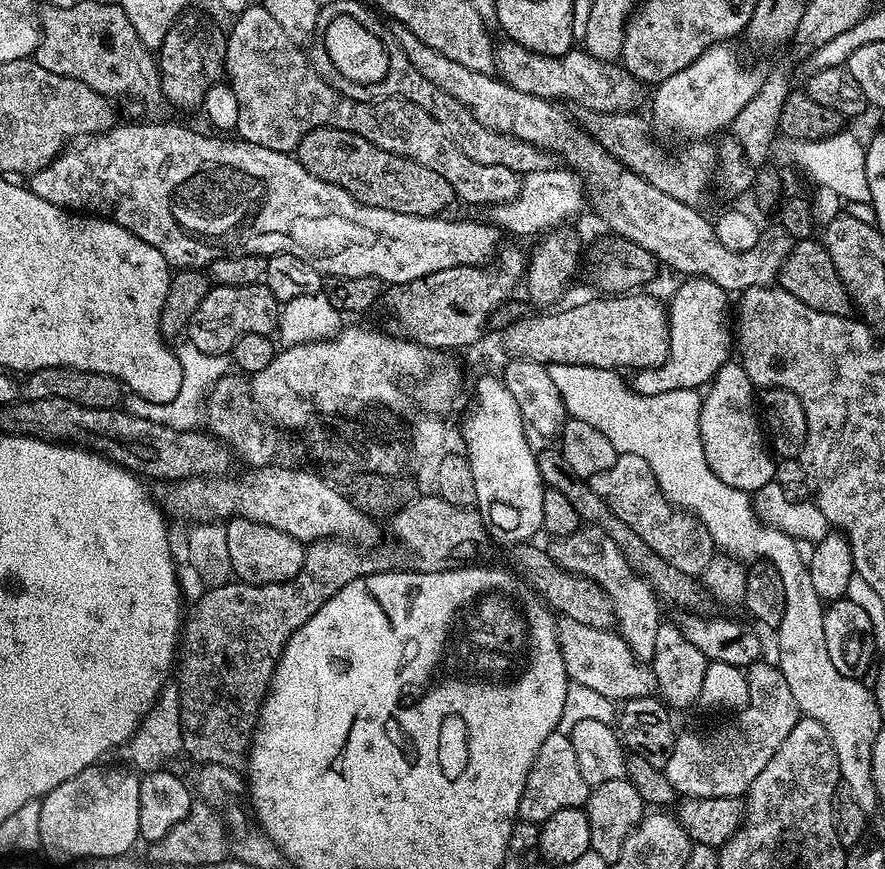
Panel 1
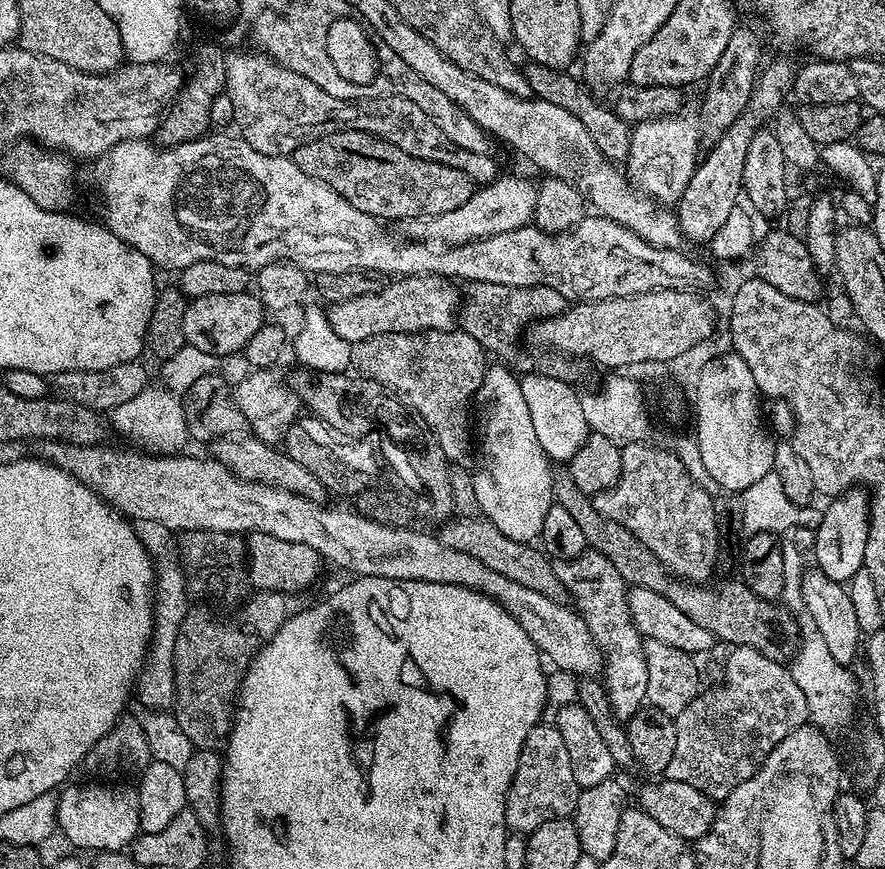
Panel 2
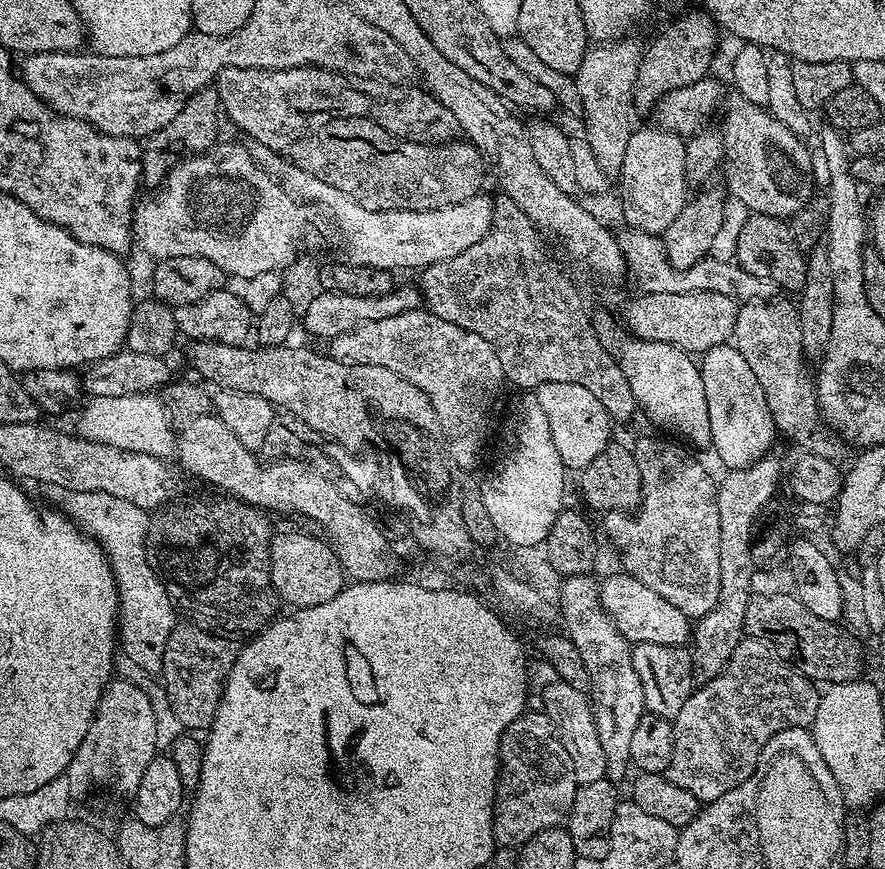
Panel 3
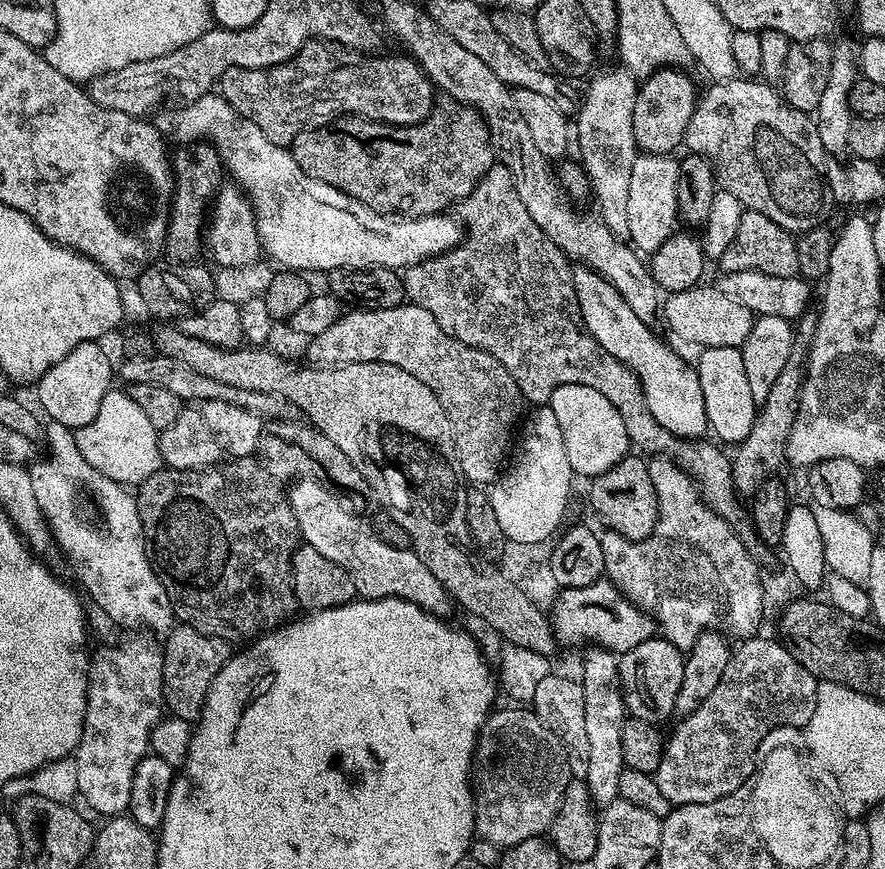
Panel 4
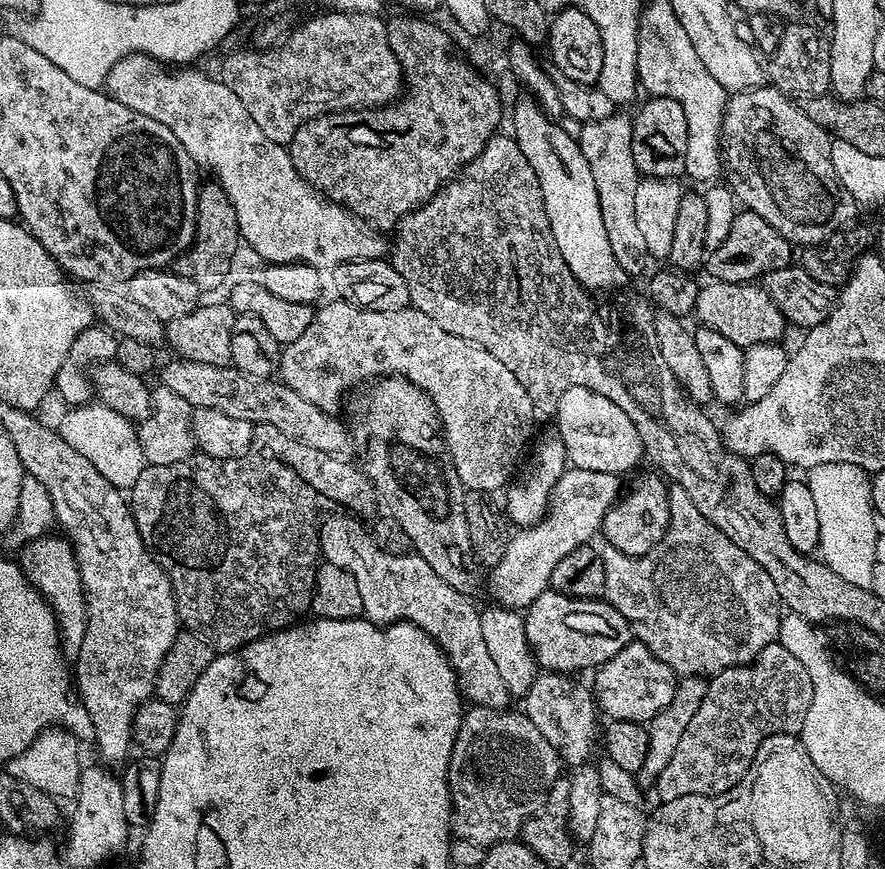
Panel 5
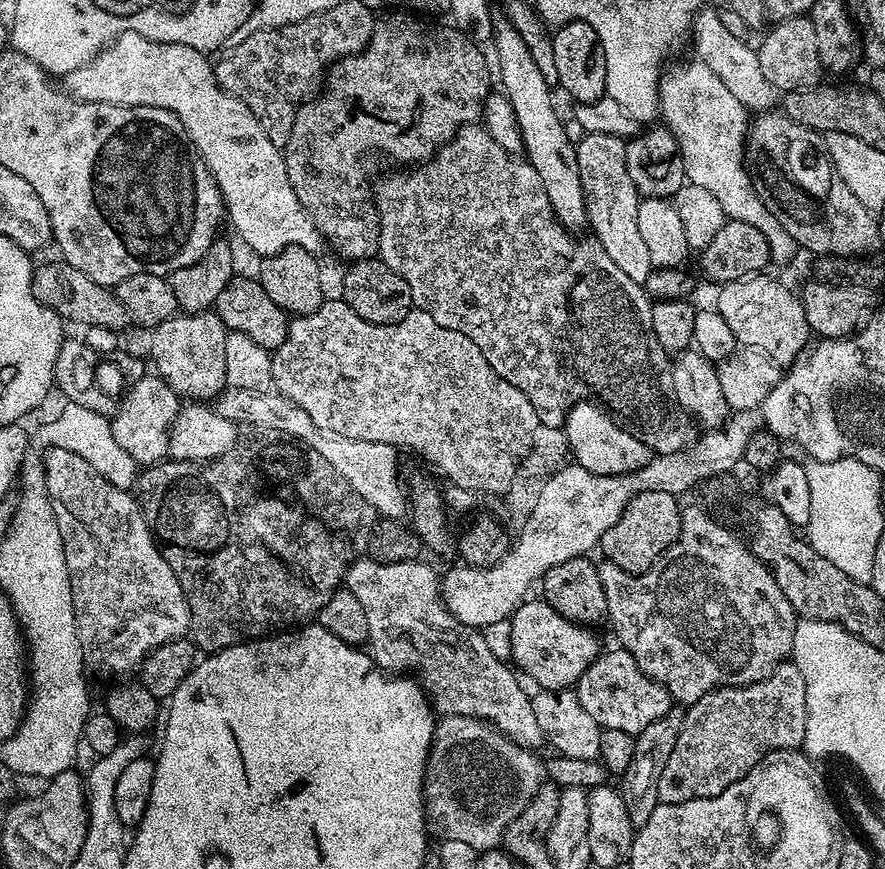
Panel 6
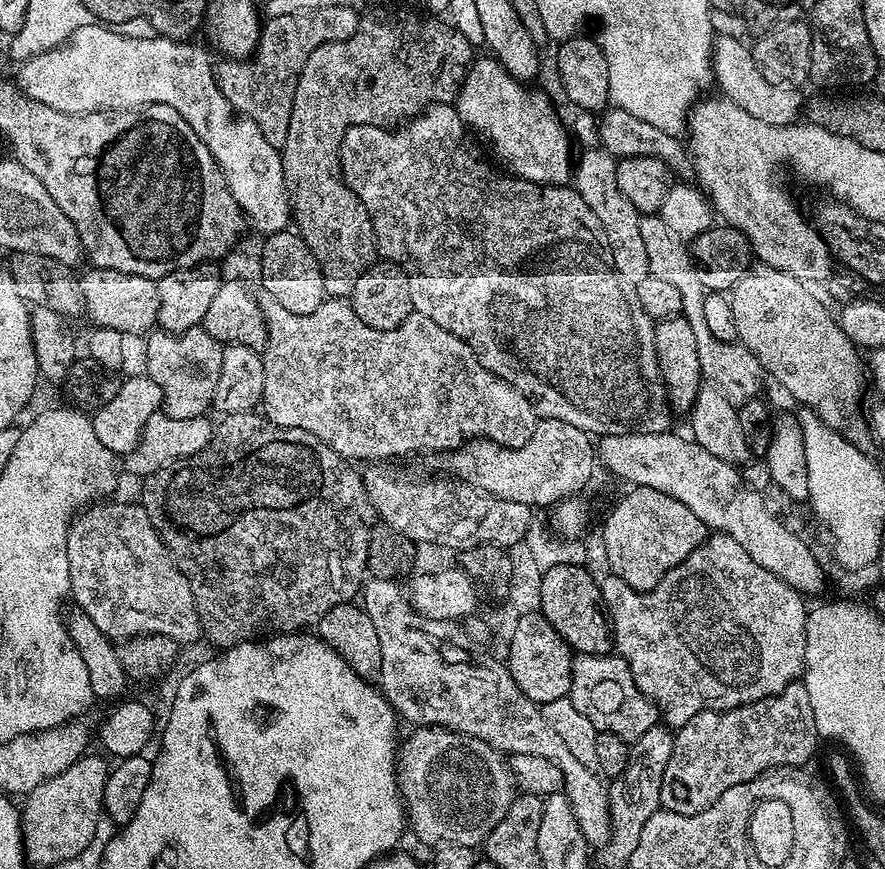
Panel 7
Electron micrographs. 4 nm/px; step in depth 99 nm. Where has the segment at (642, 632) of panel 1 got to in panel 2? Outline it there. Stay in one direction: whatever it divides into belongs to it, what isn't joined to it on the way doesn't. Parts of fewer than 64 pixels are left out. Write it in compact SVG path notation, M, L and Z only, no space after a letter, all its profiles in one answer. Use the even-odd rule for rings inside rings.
M586 550L577 556L553 559L552 569L558 574L558 582L562 582L570 600L572 596L571 603L600 647L604 695L610 702L612 713L617 720L627 722L638 709L645 707L648 698L644 640L630 614L629 585L625 584L622 574L614 570L614 562L601 552Z

